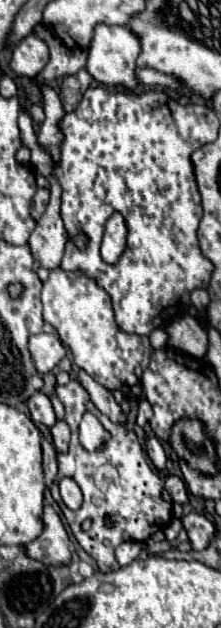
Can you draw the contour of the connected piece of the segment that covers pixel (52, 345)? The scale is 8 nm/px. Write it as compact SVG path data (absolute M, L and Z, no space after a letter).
M42 332L42 334L30 336L28 346L30 346L32 362L38 370L38 374L52 372L66 354L66 350L64 350L64 346L56 334L44 334Z

